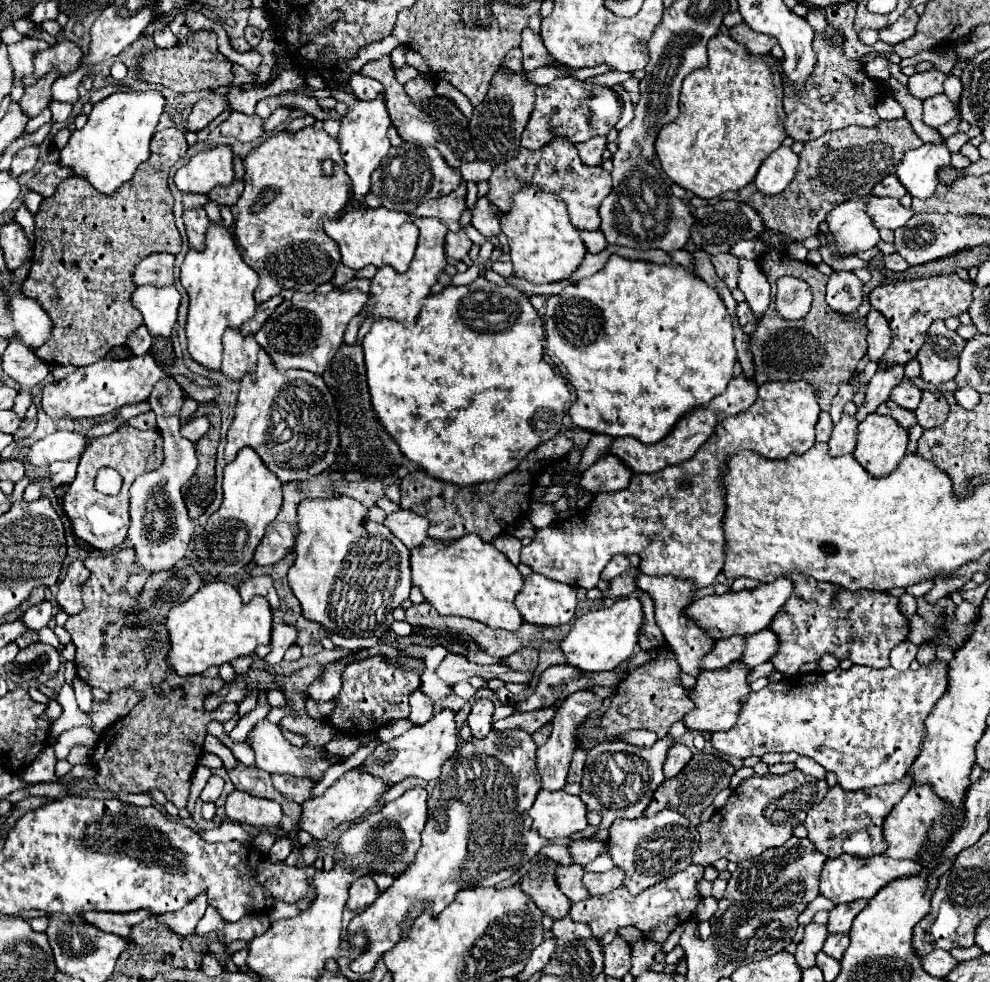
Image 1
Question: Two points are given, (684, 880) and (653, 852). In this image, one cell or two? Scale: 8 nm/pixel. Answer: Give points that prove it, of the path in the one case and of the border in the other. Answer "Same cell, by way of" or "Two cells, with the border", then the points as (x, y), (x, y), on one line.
Two cells, with the border (624, 886), (633, 895), (638, 895), (647, 887), (660, 883), (663, 879), (668, 879), (679, 871), (684, 871), (692, 864)

